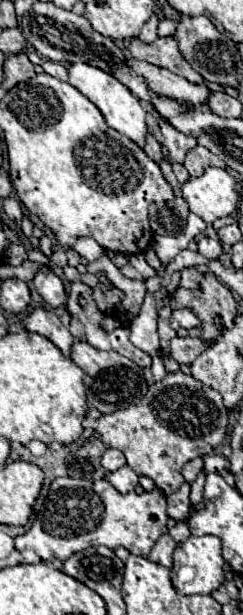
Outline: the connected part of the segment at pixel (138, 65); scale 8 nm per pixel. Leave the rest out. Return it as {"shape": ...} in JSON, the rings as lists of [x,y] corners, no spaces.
{"shape":[[[128,59],[128,65],[146,81],[146,85],[150,85],[150,89],[154,89],[154,93],[166,93],[166,97],[174,97],[178,101],[184,99],[192,105],[202,105],[208,99],[210,91],[204,85],[194,85],[184,77],[170,73],[168,69],[138,59]]]}

